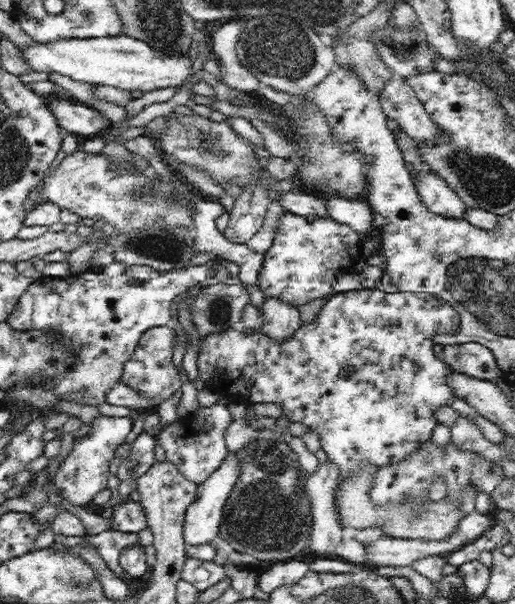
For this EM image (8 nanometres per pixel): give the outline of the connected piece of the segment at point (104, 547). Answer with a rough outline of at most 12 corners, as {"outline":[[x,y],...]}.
{"outline":[[109,528],[87,535],[107,566],[127,577],[119,564],[122,548],[138,543],[136,532]]}

